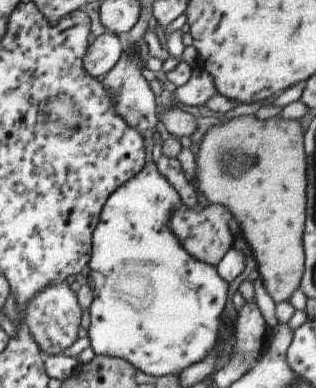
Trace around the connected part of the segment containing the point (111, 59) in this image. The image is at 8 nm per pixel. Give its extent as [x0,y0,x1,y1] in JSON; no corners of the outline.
[84,32,124,78]

